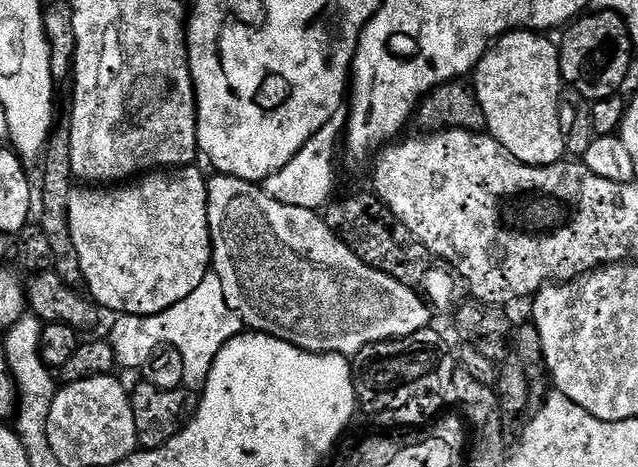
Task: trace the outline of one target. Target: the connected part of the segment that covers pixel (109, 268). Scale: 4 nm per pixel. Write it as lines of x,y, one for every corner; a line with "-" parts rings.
187,166
169,170
154,170
143,175
137,182
130,182
125,186
78,186
74,188
74,193
70,199
72,242
76,246
76,254
80,254
80,270
82,271
85,287
90,287
91,293
89,292
89,295
99,309
105,310
107,308
108,311
114,312
113,314
121,315
156,315
172,306
176,306
178,302
186,299
199,286
212,268
208,202
206,201
207,183
207,177
205,175
202,177
202,172
198,169
198,166

